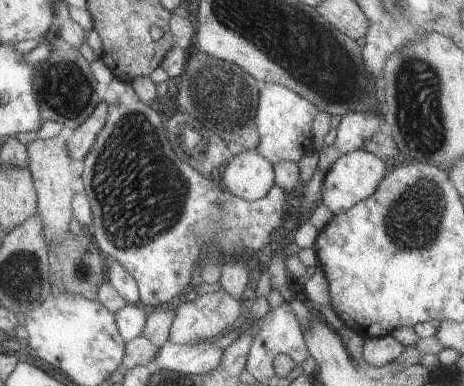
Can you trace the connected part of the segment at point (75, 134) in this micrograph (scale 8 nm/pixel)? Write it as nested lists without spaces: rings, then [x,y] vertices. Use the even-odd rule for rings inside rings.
[[[101,101],[93,113],[72,131],[67,131],[68,148],[70,156],[77,164],[87,155],[93,147],[99,132],[104,128],[108,116],[107,102]]]

